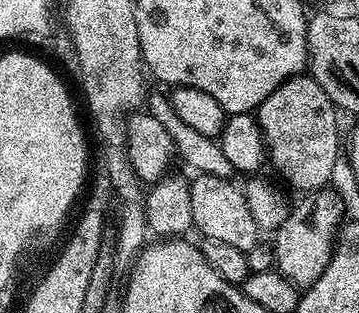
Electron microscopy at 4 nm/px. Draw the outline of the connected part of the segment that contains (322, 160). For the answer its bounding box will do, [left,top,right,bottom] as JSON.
[255,76,339,192]

